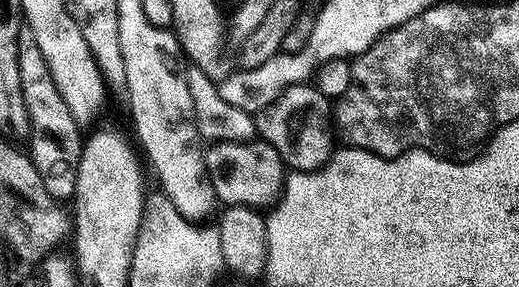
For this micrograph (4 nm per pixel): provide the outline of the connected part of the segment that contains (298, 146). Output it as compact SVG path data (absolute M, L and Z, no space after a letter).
M310 83L288 86L275 102L255 116L259 138L278 149L280 159L292 171L315 171L328 162L330 145L330 101Z

